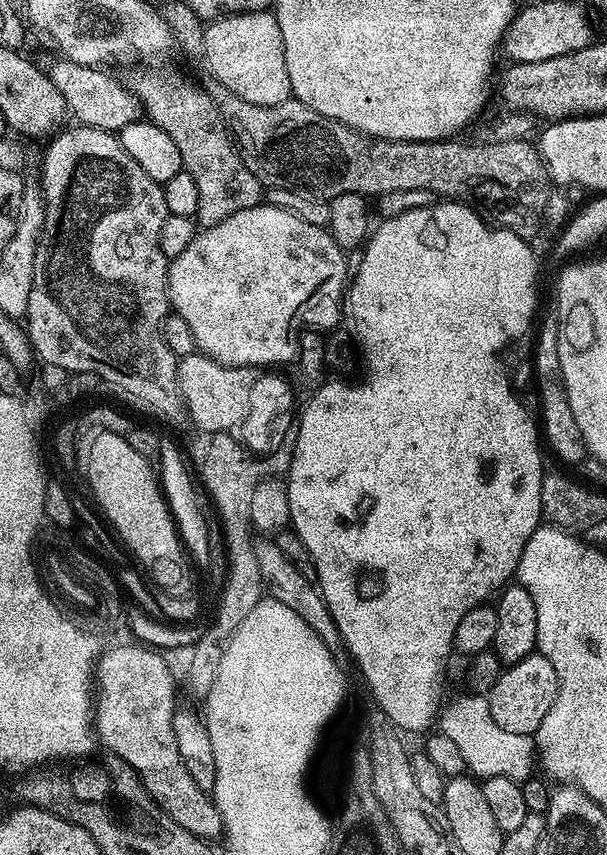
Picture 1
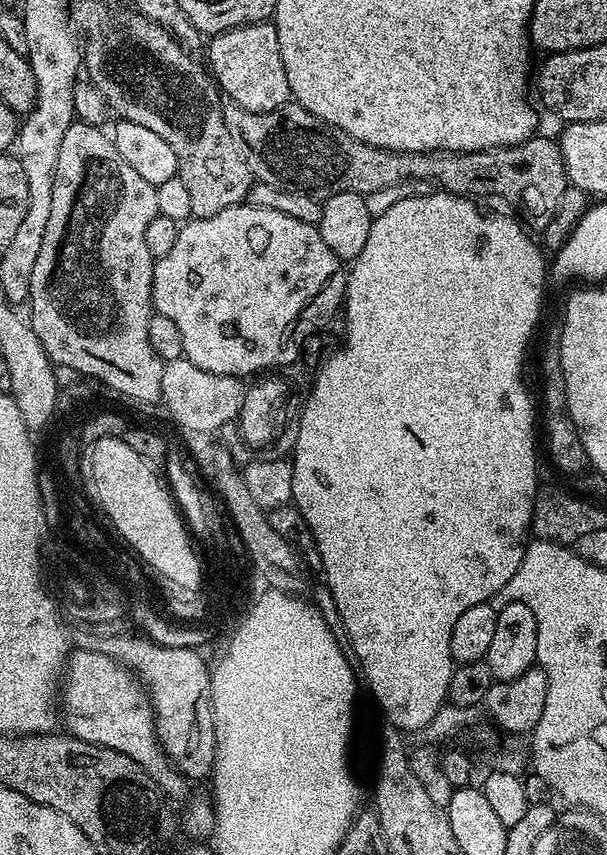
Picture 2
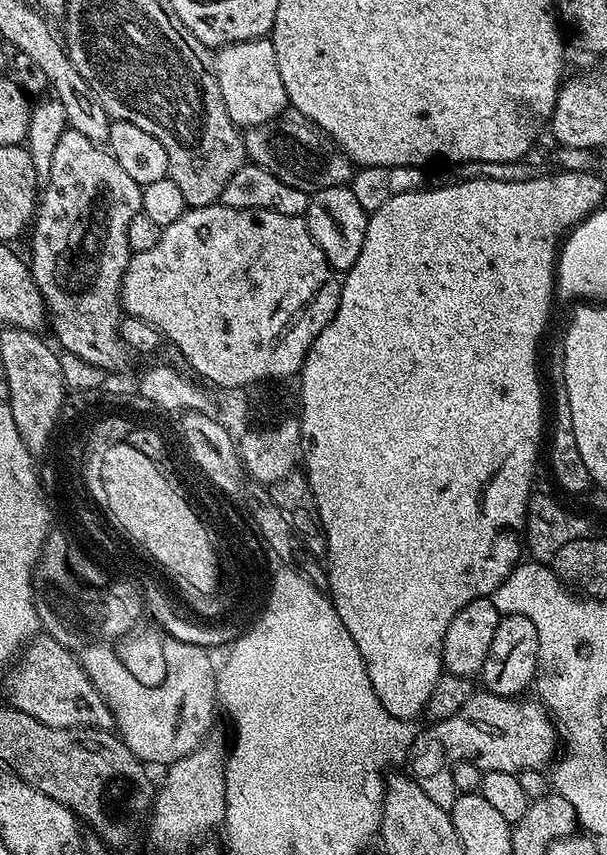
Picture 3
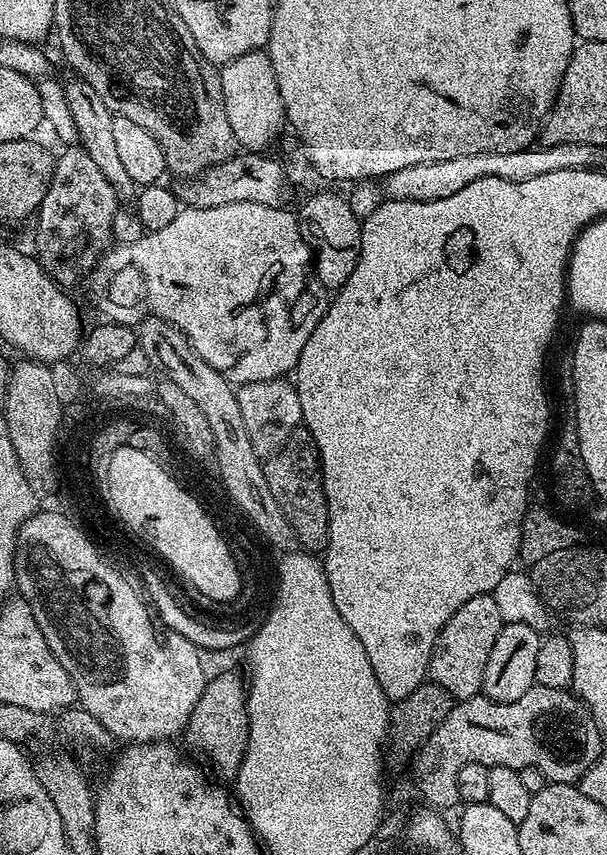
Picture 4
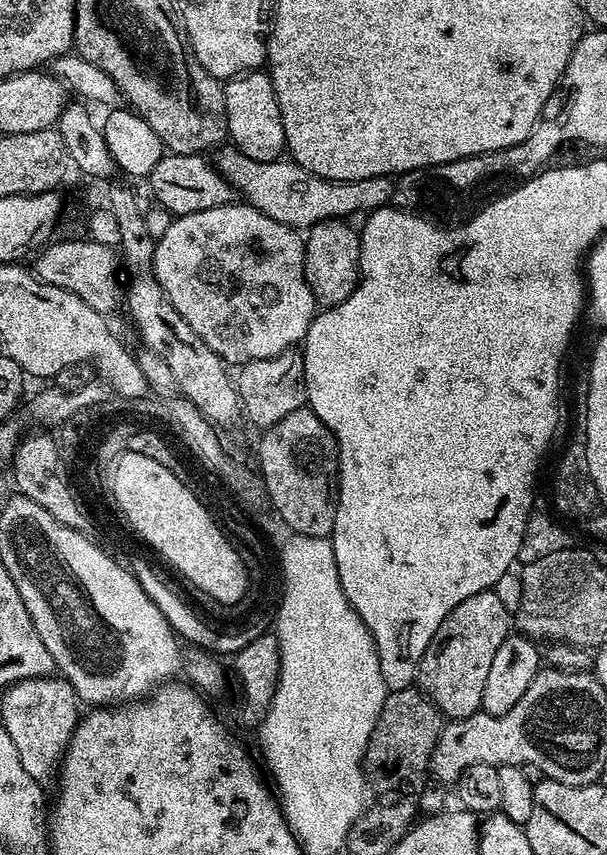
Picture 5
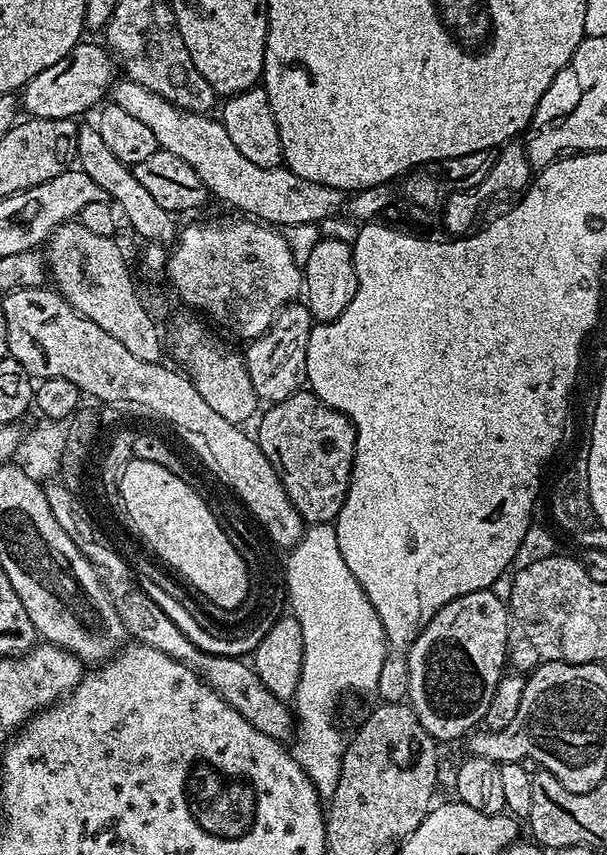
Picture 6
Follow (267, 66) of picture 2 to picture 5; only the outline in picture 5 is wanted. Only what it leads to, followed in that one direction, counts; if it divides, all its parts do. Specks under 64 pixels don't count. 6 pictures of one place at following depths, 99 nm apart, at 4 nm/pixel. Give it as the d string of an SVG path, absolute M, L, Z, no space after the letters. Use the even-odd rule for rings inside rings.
M257 70L245 72L243 76L234 76L224 84L224 113L228 123L228 140L246 158L254 158L254 162L274 162L285 155L284 127L282 126L282 114L278 110L278 98L274 94L272 80L267 71Z

